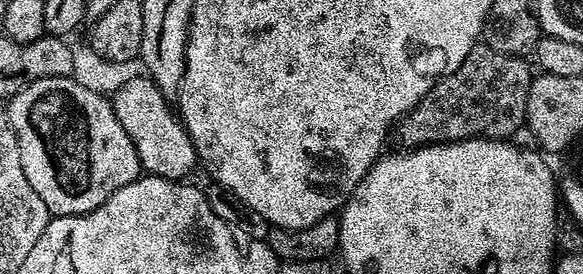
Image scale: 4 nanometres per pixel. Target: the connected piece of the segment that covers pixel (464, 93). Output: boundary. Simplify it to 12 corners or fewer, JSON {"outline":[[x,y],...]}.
{"outline":[[478,42],[395,128],[411,149],[513,138],[534,78]]}

